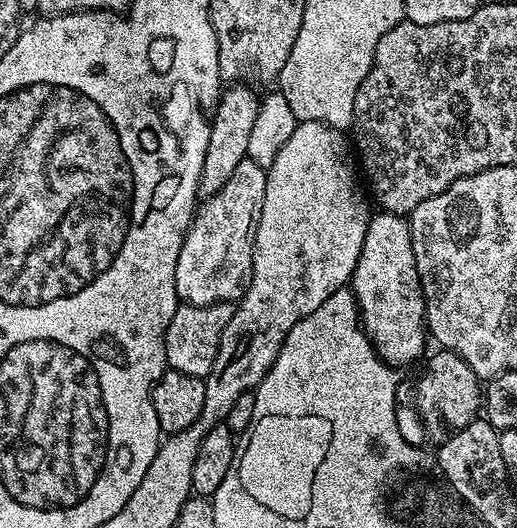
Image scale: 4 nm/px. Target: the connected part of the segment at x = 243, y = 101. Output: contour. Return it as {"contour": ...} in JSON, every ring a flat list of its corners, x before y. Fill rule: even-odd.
{"contour":[[237,82,226,87,217,101,216,108,212,109,209,122,211,138,207,138,203,170,197,183,198,197,214,196,223,188,227,178,231,178,235,166,239,166,239,162,243,162,250,155,249,143,252,142,253,131,257,128,257,115,261,112,261,104,248,86,250,87,248,83]]}

